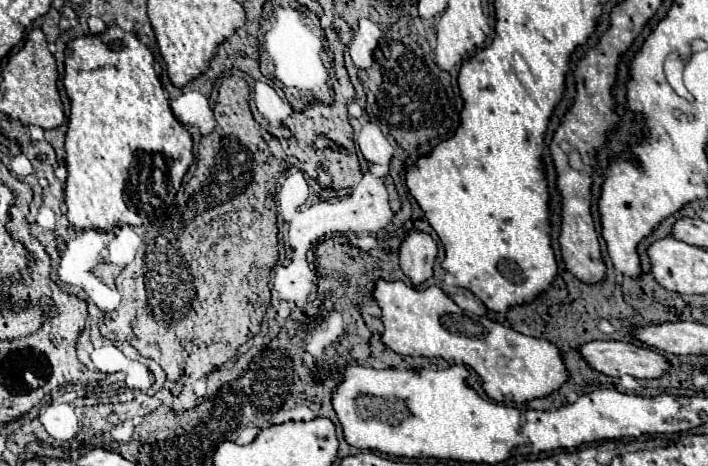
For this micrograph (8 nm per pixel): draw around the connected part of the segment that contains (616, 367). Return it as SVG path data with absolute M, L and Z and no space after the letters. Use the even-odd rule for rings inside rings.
M589 341L579 347L581 359L595 371L609 377L631 375L637 379L657 379L669 363L655 351L621 341Z

